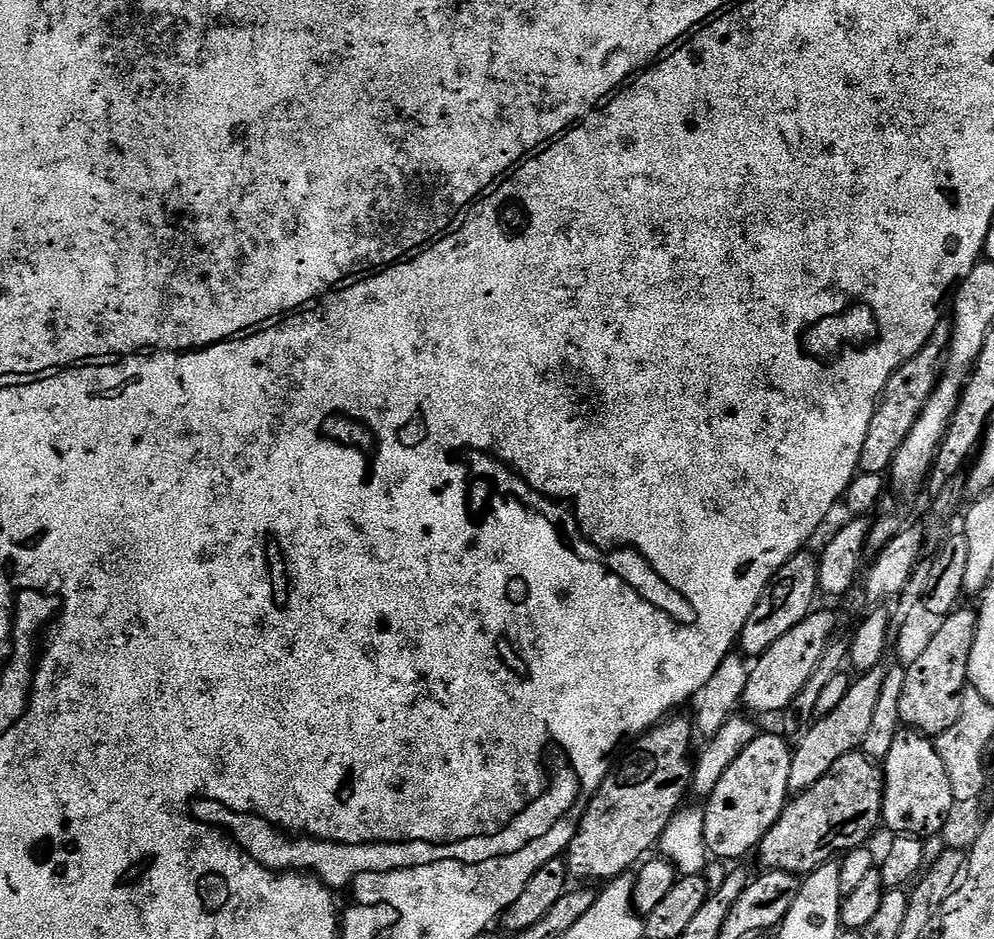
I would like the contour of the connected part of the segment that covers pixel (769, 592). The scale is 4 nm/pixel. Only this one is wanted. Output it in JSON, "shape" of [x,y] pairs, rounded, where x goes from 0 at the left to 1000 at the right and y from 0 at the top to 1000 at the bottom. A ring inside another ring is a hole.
{"shape":[[[813,586],[796,592],[779,612],[777,619],[767,628],[755,658],[751,658],[751,667],[744,673],[742,690],[749,700],[760,701],[767,698],[787,675],[799,671],[803,662],[812,658],[818,651],[817,638],[823,635],[825,625],[825,603],[820,591],[816,592]]]}

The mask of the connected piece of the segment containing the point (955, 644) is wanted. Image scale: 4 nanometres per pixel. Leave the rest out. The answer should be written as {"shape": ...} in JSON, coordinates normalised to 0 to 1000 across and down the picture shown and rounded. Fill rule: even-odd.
{"shape":[[[971,645],[963,646],[947,659],[940,679],[929,693],[920,707],[911,711],[911,726],[907,729],[907,744],[903,747],[905,757],[905,770],[914,776],[929,780],[935,786],[947,784],[960,769],[964,767],[964,760],[968,760],[968,743],[971,733],[975,732],[974,706],[976,705],[976,692],[982,678],[983,653]]]}

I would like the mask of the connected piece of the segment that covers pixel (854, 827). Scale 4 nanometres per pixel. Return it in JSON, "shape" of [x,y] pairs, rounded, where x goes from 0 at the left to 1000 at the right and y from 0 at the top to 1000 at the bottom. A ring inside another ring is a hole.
{"shape":[[[868,799],[847,803],[847,807],[843,807],[843,812],[839,812],[839,816],[835,816],[835,820],[831,820],[823,833],[794,851],[779,880],[775,880],[775,884],[766,892],[763,913],[773,927],[815,930],[825,920],[834,919],[838,914],[856,907],[858,903],[872,900],[877,885],[886,881],[888,867],[889,824],[886,815],[876,809]]]}

